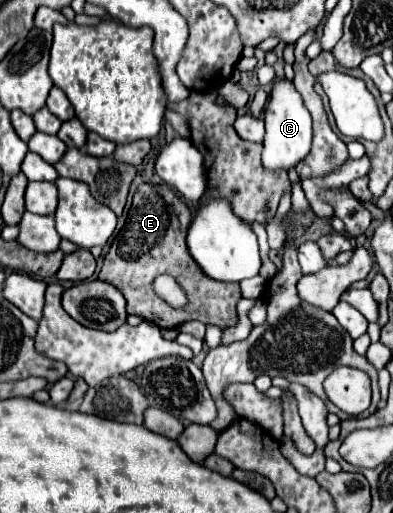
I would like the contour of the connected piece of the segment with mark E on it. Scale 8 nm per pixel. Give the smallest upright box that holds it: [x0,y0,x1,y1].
[100,185,240,329]

